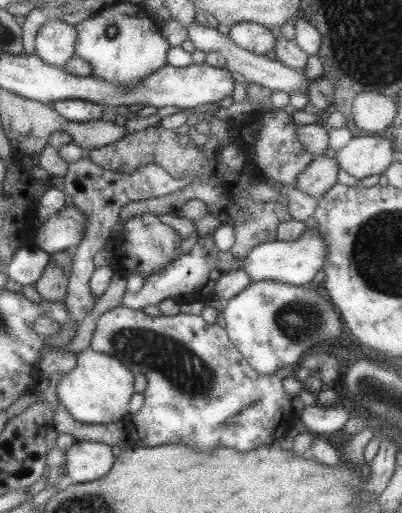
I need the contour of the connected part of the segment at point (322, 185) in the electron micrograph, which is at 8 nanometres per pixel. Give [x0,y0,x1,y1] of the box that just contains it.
[293,156,339,198]

